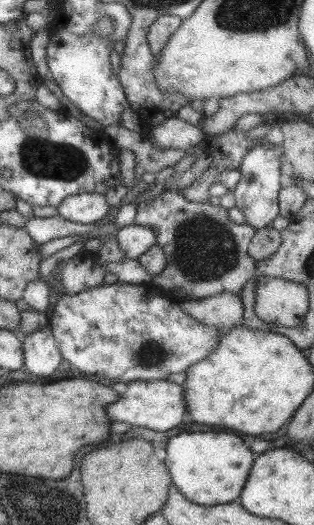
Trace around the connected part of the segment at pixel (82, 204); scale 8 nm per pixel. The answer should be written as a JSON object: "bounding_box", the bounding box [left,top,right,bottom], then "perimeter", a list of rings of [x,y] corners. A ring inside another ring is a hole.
{"bounding_box":[56,192,110,225],"perimeter":[[[84,192],[62,199],[56,209],[58,215],[69,222],[92,225],[105,218],[110,206],[106,204],[104,194]]]}

